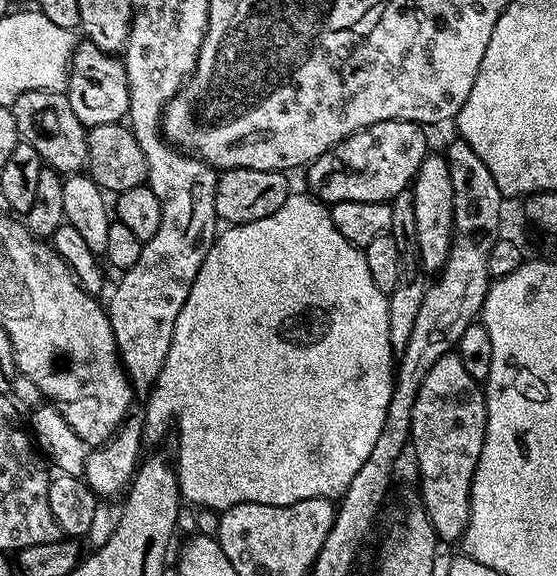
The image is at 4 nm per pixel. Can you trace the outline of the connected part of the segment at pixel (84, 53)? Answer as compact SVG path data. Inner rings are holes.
M78 41L69 61L69 79L63 93L71 104L71 112L79 116L85 127L121 122L129 113L129 85L124 61L117 54L103 52L93 42Z

